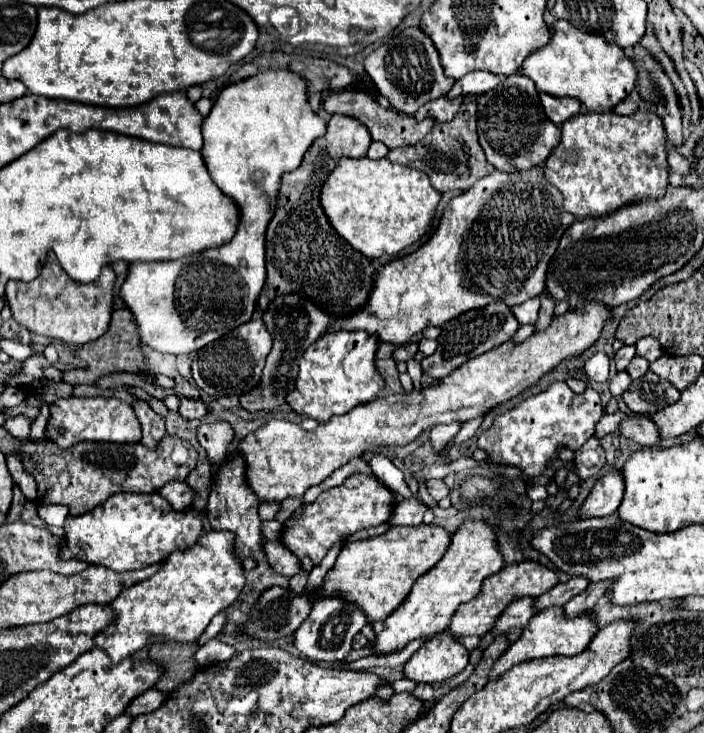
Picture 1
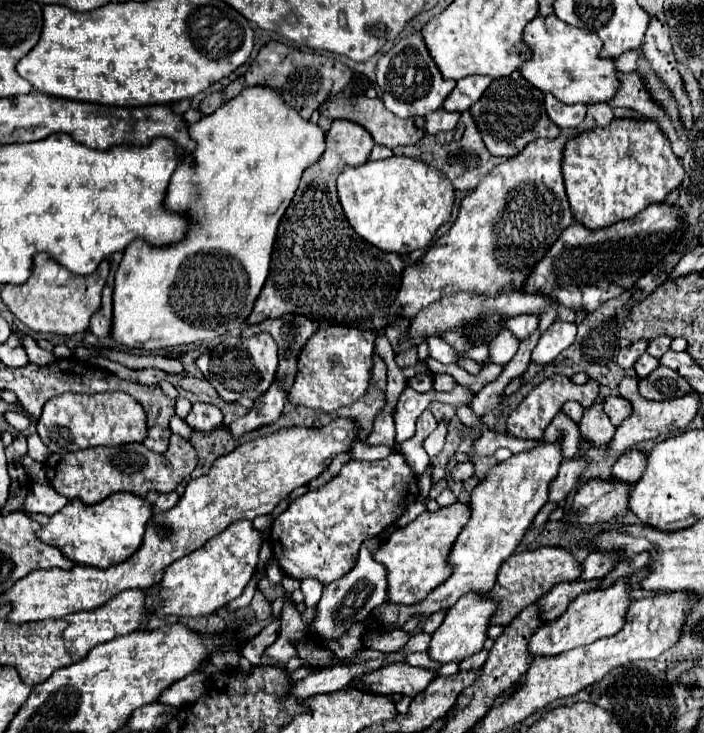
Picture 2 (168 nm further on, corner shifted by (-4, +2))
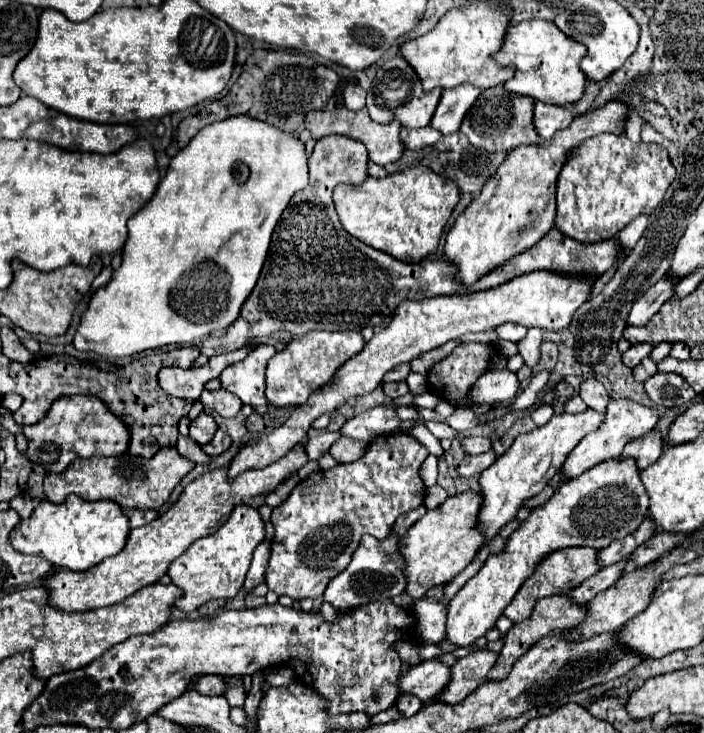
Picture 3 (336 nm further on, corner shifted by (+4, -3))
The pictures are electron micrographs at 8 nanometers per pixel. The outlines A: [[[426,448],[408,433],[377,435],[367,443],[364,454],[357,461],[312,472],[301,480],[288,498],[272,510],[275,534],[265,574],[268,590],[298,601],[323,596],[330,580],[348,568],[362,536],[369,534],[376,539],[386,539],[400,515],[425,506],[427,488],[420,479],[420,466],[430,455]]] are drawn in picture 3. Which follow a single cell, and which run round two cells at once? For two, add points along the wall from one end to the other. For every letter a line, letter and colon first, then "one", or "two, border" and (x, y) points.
A: one

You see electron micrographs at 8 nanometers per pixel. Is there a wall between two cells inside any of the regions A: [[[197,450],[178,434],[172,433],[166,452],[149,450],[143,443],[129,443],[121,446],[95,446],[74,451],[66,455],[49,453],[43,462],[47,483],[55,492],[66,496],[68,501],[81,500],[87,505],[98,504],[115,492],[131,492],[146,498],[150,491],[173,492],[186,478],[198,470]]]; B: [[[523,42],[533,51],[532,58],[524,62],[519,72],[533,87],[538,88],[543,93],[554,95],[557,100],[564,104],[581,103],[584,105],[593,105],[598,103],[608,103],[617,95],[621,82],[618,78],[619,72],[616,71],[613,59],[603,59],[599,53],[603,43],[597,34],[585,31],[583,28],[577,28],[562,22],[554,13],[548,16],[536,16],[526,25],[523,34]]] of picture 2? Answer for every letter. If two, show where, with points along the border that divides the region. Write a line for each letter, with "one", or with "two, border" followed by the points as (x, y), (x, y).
A: one
B: one

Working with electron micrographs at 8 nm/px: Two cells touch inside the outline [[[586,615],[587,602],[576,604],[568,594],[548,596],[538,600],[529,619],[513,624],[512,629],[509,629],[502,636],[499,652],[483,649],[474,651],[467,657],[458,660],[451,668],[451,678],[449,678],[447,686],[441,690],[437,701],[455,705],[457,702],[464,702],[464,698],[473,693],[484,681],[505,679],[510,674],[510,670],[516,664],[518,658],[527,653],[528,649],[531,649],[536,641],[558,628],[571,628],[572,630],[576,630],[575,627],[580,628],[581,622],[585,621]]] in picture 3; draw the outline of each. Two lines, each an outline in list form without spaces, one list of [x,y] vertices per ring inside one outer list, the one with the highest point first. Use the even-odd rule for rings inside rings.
[[[568,594],[548,596],[538,600],[529,619],[513,624],[512,629],[509,629],[502,636],[499,657],[497,657],[496,664],[492,666],[492,670],[488,673],[488,680],[505,679],[510,674],[510,670],[516,664],[518,658],[527,653],[528,649],[531,649],[536,641],[558,628],[571,628],[572,630],[576,630],[575,627],[580,628],[581,622],[585,621],[586,615],[587,602],[576,604]]]
[[[483,649],[458,660],[451,668],[451,678],[437,701],[449,705],[464,702],[464,698],[488,680],[488,673],[496,664],[497,657],[499,652]]]

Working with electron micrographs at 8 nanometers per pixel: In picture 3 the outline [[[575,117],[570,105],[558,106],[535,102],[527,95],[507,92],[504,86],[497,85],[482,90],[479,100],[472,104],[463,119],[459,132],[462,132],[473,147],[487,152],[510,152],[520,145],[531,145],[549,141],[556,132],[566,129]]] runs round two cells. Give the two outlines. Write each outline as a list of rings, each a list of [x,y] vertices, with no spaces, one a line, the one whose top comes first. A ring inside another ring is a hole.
[[[497,85],[482,90],[479,100],[472,104],[467,116],[463,119],[459,132],[462,132],[473,147],[487,152],[510,152],[520,145],[531,145],[541,142],[533,124],[535,99],[527,95],[507,92],[504,86]]]
[[[535,102],[533,124],[542,141],[549,141],[556,132],[566,129],[575,117],[570,105],[558,106]]]

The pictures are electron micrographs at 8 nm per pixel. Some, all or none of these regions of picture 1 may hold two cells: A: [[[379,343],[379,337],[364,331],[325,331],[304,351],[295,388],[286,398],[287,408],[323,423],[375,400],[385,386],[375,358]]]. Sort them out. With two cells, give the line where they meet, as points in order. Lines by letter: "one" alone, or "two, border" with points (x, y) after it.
A: one

